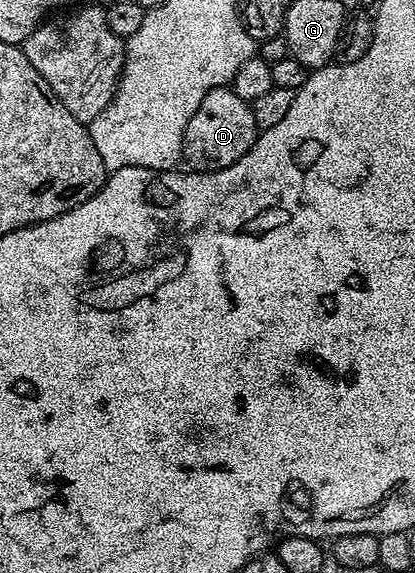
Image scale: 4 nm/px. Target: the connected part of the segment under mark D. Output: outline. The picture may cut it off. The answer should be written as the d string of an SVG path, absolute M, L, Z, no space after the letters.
M214 86L201 100L197 112L193 112L189 124L185 124L183 137L182 161L188 162L190 169L195 172L220 170L245 156L255 143L257 131L251 103L241 100L237 92L230 86Z

